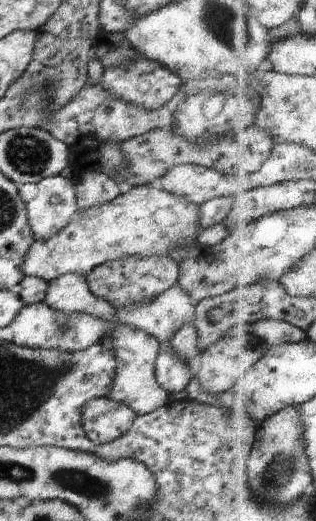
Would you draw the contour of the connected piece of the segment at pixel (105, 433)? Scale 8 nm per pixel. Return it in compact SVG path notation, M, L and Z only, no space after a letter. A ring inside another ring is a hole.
M99 397L81 407L81 427L93 443L102 445L127 433L137 416L131 407Z

